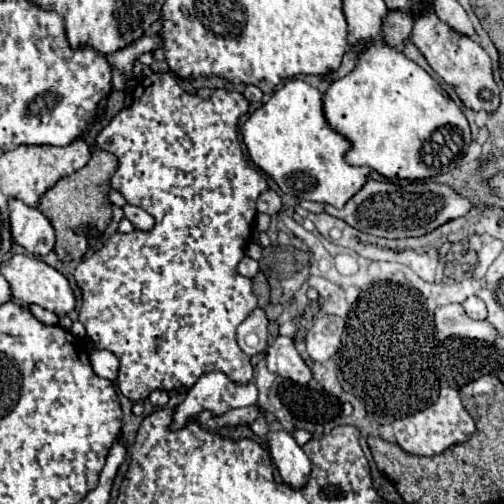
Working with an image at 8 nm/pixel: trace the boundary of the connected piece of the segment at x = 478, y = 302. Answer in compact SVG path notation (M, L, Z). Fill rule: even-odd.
M468 297L468 299L462 303L462 307L466 309L468 317L472 317L472 319L486 319L486 305L484 305L482 299L478 299L478 297Z

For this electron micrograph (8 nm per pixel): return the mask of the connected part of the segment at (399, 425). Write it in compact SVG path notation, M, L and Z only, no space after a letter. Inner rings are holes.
M442 389L440 397L434 405L426 407L424 411L418 411L410 417L402 417L402 419L394 421L392 427L394 427L396 443L412 455L438 455L444 449L466 441L476 431L474 421L470 417L470 413L464 409L456 389Z

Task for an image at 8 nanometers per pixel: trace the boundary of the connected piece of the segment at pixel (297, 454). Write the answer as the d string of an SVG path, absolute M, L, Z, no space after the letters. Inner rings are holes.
M268 431L266 443L270 449L270 457L278 467L284 483L294 489L304 487L310 477L310 459L296 443L294 435L286 431Z

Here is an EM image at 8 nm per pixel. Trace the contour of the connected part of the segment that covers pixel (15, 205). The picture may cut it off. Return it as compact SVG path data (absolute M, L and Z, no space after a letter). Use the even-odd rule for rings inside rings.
M10 199L8 209L14 243L40 257L50 253L54 247L54 229L50 221L36 207L28 207L18 199Z

